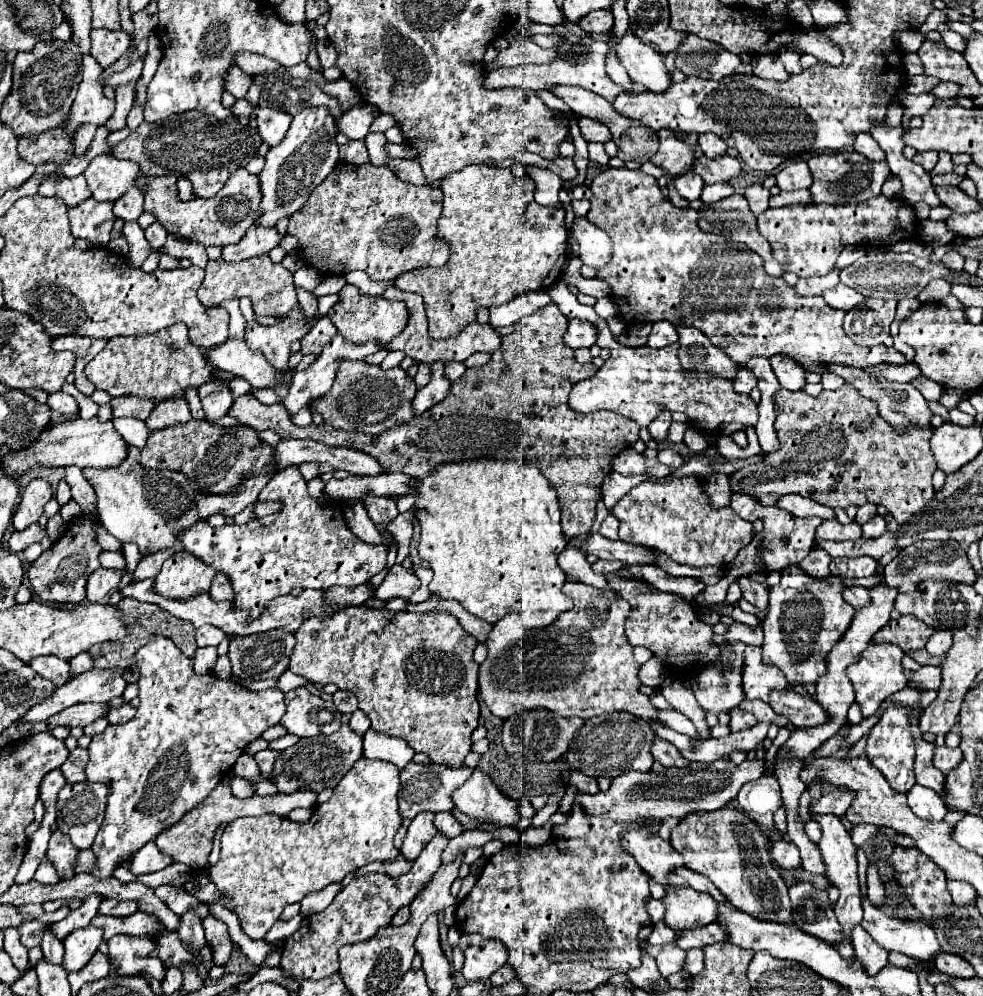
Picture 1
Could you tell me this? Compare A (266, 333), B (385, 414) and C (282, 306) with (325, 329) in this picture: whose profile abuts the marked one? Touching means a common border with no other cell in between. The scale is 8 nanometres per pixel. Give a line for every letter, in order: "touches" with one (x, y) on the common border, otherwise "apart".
A: touches (307, 331)
B: apart
C: apart

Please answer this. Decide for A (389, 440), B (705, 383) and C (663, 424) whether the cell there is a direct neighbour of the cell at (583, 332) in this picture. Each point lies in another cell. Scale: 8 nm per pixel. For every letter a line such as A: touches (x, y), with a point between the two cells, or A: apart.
A: touches (563, 337)
B: touches (591, 322)
C: apart

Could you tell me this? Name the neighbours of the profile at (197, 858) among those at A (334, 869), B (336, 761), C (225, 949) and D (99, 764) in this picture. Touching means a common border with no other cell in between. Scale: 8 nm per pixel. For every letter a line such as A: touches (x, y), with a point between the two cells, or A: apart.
A: touches (256, 816)
B: touches (298, 790)
C: apart
D: touches (190, 809)

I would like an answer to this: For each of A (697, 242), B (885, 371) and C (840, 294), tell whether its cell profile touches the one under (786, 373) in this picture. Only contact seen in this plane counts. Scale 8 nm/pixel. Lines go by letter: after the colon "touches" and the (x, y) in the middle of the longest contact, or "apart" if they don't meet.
A: touches (792, 359)
B: apart
C: apart

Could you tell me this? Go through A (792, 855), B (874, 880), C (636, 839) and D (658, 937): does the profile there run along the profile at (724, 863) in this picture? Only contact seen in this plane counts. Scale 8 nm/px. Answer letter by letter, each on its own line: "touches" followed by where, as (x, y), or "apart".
A: touches (771, 856)
B: apart
C: touches (678, 853)
D: apart

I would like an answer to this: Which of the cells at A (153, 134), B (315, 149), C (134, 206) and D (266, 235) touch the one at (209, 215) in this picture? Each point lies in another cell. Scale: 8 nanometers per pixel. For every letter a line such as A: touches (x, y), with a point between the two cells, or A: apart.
A: touches (222, 186)
B: touches (260, 200)
C: touches (144, 197)
D: touches (242, 237)

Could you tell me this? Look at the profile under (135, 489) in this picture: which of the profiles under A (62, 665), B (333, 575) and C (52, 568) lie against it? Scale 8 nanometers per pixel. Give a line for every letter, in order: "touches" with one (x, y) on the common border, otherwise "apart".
A: apart
B: touches (183, 529)
C: touches (97, 518)

